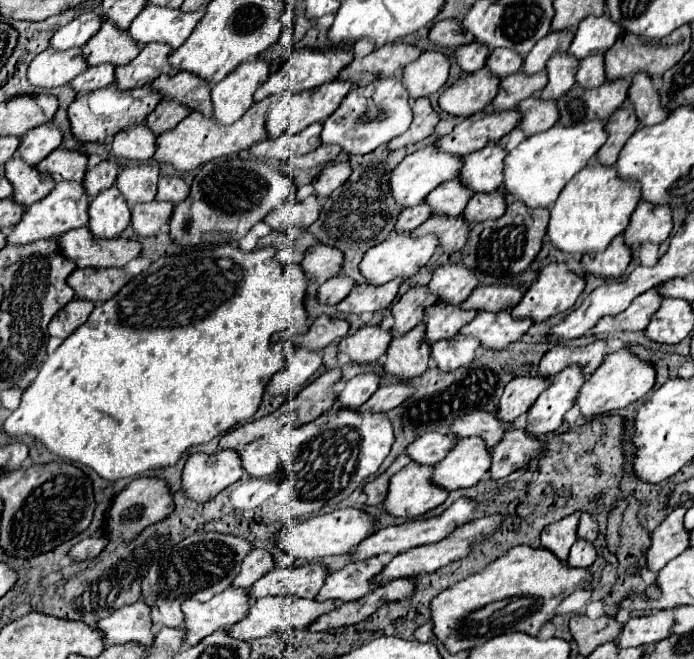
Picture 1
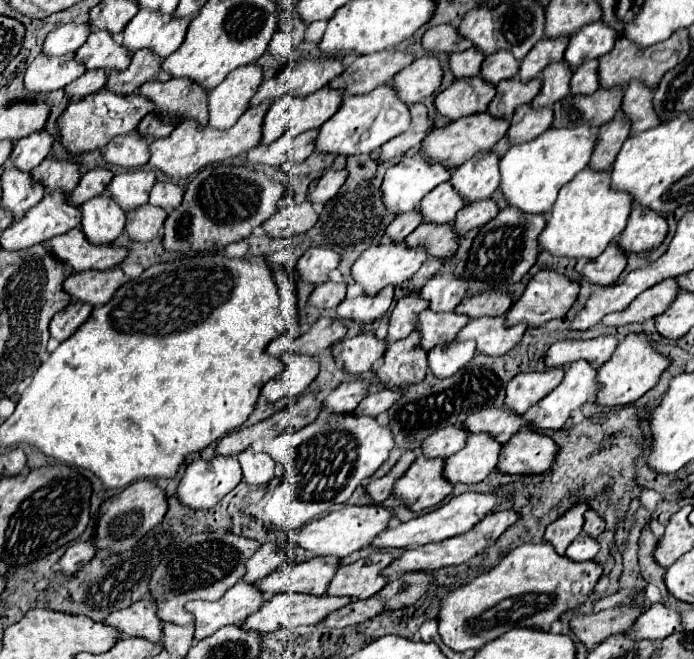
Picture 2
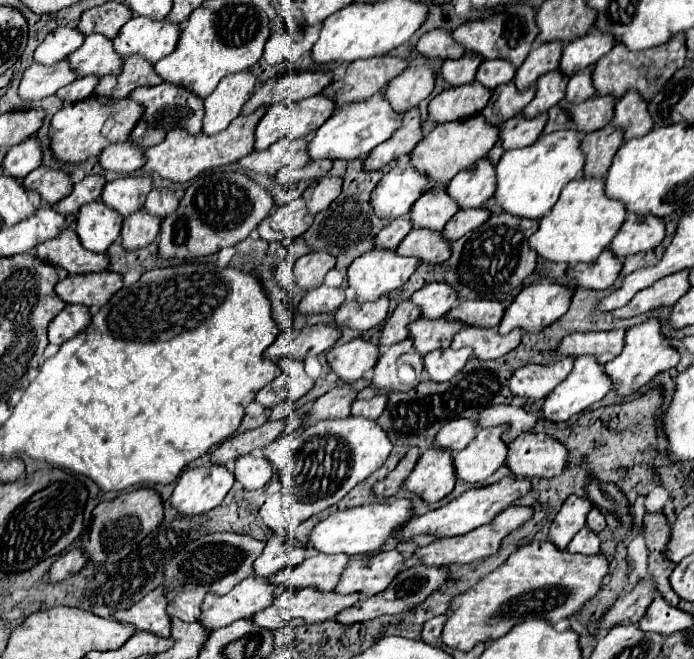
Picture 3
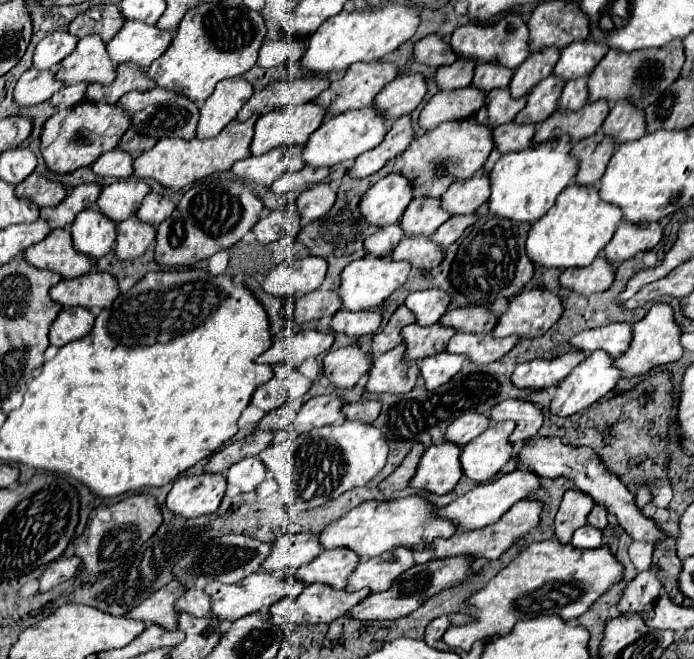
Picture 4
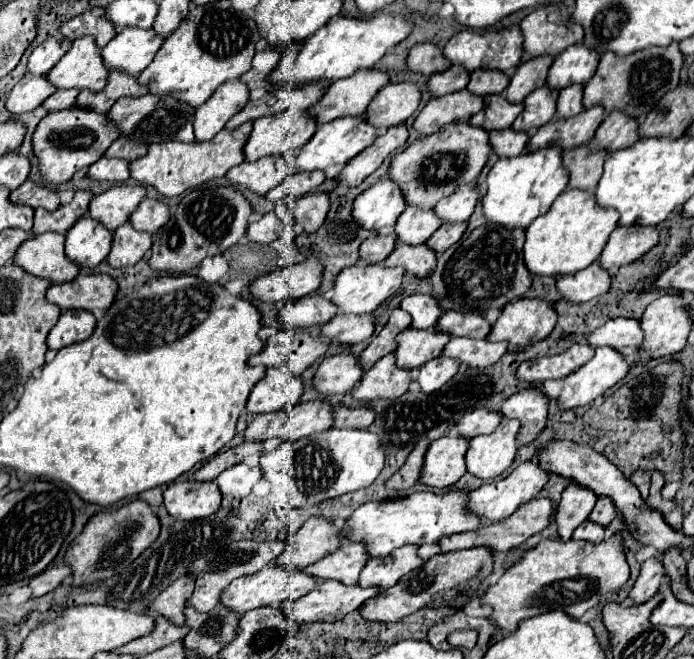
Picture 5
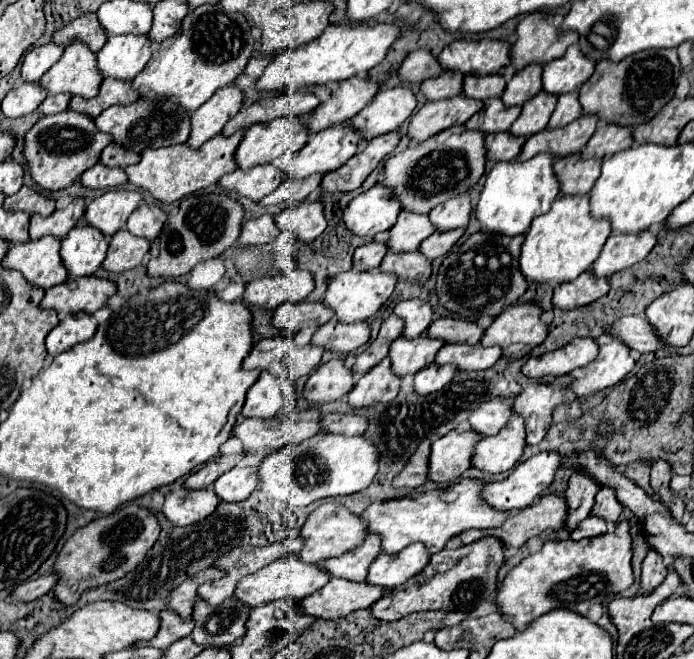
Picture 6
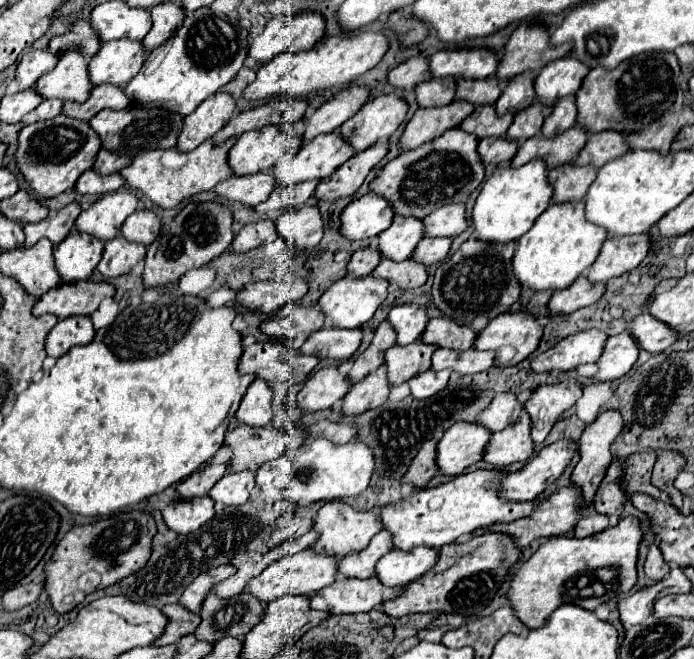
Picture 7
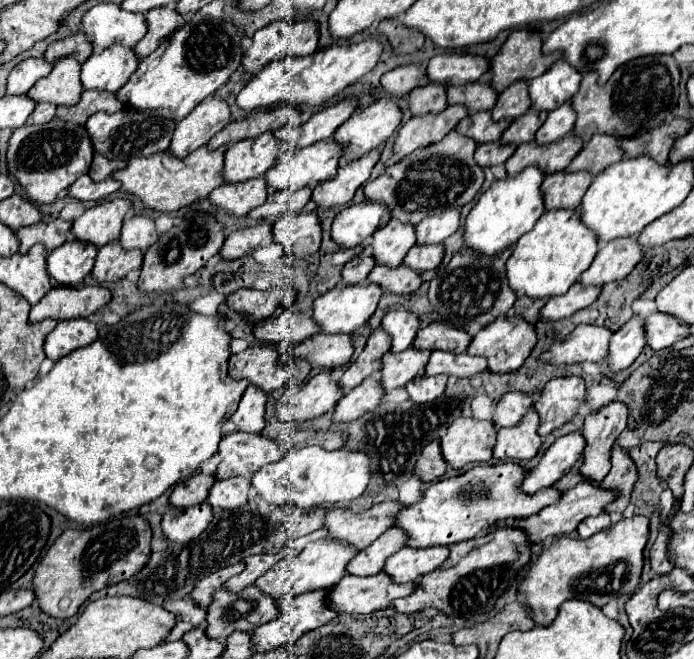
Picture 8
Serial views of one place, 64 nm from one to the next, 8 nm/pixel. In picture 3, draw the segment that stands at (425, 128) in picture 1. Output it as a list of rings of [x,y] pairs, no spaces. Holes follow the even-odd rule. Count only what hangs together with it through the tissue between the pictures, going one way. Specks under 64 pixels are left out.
[[[412,108],[404,114],[402,128],[398,132],[394,132],[390,140],[386,140],[374,152],[368,154],[368,158],[366,158],[368,168],[382,168],[382,166],[390,164],[392,160],[396,160],[404,154],[410,154],[420,140],[422,140],[422,118],[420,118],[420,110]]]

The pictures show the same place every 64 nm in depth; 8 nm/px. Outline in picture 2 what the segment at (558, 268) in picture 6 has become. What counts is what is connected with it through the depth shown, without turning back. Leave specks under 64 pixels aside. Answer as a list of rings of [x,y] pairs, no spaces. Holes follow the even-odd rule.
[[[586,166],[560,190],[560,196],[548,214],[548,224],[540,234],[540,248],[554,256],[596,258],[626,228],[630,210],[632,196],[628,192],[612,190],[610,170],[598,172]]]

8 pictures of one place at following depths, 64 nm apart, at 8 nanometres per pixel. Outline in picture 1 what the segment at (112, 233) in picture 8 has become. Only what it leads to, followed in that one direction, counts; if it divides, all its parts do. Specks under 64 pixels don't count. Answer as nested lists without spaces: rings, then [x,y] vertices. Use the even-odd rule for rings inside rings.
[[[144,162],[138,166],[128,166],[118,174],[116,186],[126,196],[128,204],[152,202],[158,192],[160,166],[156,162]]]

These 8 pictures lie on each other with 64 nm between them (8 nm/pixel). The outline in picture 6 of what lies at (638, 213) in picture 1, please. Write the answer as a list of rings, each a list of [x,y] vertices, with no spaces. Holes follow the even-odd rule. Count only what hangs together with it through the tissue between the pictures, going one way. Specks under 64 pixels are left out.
[[[648,230],[638,234],[626,234],[626,232],[614,232],[608,236],[608,242],[604,244],[596,264],[592,270],[598,278],[610,278],[618,270],[630,268],[636,262],[644,260],[648,252],[654,248],[656,236]]]

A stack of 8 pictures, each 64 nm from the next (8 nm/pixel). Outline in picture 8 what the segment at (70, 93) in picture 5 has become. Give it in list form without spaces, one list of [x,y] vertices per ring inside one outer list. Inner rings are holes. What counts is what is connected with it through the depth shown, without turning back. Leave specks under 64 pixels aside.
[[[38,102],[34,112],[32,112],[32,120],[34,124],[46,124],[56,116],[56,104],[50,102]]]

